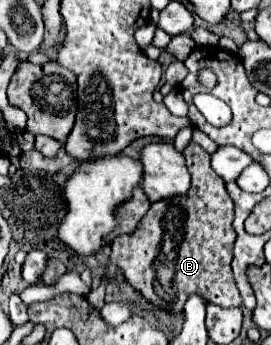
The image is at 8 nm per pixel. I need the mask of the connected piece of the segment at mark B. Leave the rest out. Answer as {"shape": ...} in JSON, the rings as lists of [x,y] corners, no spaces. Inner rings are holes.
{"shape":[[[190,141],[190,145],[184,149],[184,157],[186,157],[186,167],[192,175],[192,187],[188,191],[188,197],[172,197],[172,199],[152,203],[152,207],[148,209],[148,213],[144,215],[144,219],[140,221],[138,229],[132,235],[124,233],[124,235],[118,235],[112,241],[110,263],[116,265],[122,271],[124,279],[144,299],[148,299],[152,305],[156,305],[158,309],[162,309],[170,315],[180,315],[182,309],[184,309],[184,303],[194,293],[200,295],[204,301],[214,303],[218,307],[240,307],[242,297],[240,297],[240,291],[236,287],[232,267],[230,267],[232,245],[234,245],[234,239],[236,239],[236,233],[232,229],[232,219],[234,219],[232,199],[226,193],[224,181],[210,167],[210,155],[200,145]],[[160,249],[162,249],[162,287],[160,287],[162,291],[156,291],[156,287],[154,287],[154,281],[156,281],[154,261],[156,261]]]}

